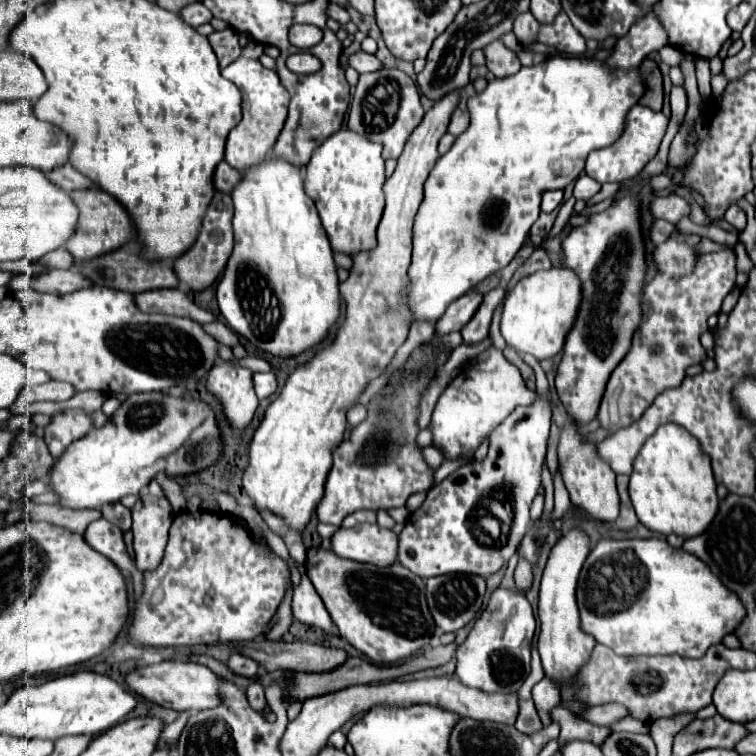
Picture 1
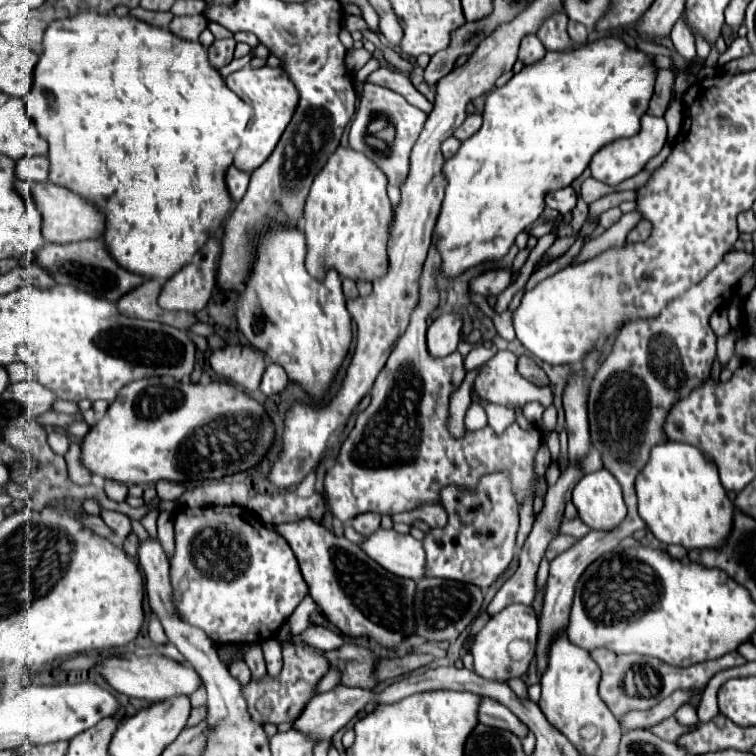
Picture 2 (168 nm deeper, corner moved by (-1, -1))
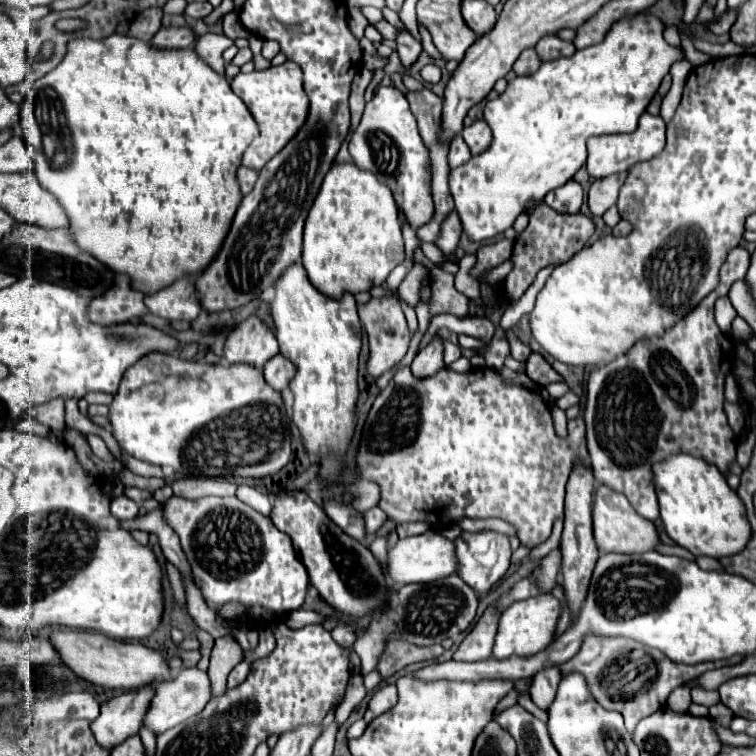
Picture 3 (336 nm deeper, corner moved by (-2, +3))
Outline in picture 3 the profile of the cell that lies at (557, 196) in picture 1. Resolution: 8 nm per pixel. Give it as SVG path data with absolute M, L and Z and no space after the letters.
M568 180L564 186L544 196L544 204L548 204L552 210L562 214L576 214L582 206L582 200L584 200L584 192L576 180Z

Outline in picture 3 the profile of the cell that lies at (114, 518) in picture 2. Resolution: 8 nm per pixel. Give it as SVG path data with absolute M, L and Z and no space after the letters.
M120 494L112 500L112 514L118 518L118 520L132 520L136 518L140 512L138 504L134 500L130 500L128 496Z

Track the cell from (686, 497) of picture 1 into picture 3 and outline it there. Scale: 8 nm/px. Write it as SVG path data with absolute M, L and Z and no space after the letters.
M674 454L654 466L654 486L668 536L694 556L734 556L748 544L752 528L746 520L746 508L714 464L690 454Z

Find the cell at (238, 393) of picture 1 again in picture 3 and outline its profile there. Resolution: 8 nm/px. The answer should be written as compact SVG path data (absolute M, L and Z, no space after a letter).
M256 314L240 322L226 338L224 358L230 364L246 362L264 368L266 360L278 354L278 340L274 330L264 324Z

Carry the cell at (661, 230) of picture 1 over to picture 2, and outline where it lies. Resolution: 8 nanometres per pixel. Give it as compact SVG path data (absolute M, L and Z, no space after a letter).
M641 220L641 222L637 224L637 228L633 228L633 230L629 232L627 242L645 242L645 240L651 236L651 230L653 230L651 222L649 222L649 220Z

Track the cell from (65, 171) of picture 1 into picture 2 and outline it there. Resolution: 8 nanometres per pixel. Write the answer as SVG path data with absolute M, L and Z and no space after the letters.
M27 156L19 160L15 166L15 174L19 180L31 182L47 182L49 180L49 160L45 156Z

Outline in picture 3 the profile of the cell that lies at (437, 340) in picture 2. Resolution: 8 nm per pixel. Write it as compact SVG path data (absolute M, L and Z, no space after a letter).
M434 338L412 362L410 370L418 380L430 378L438 372L438 368L444 368L444 356L442 356L442 342L440 338Z

